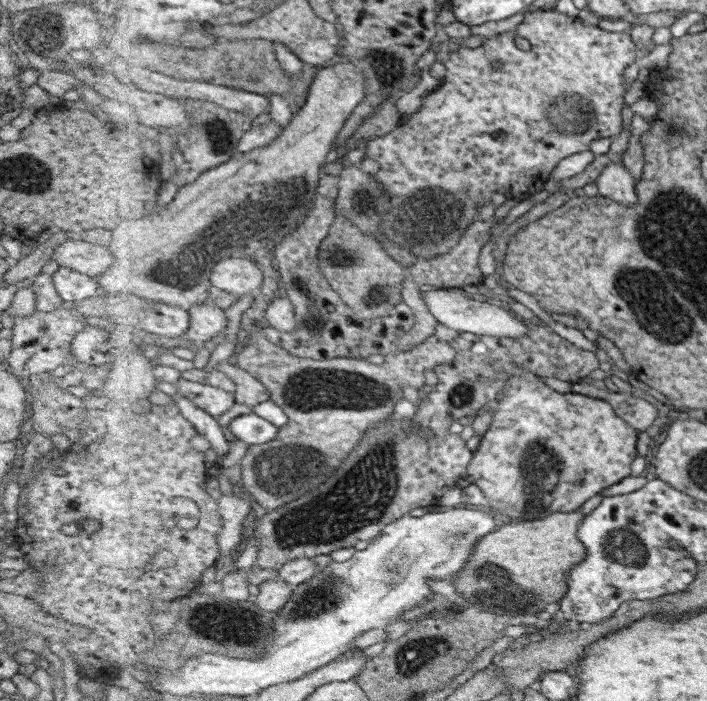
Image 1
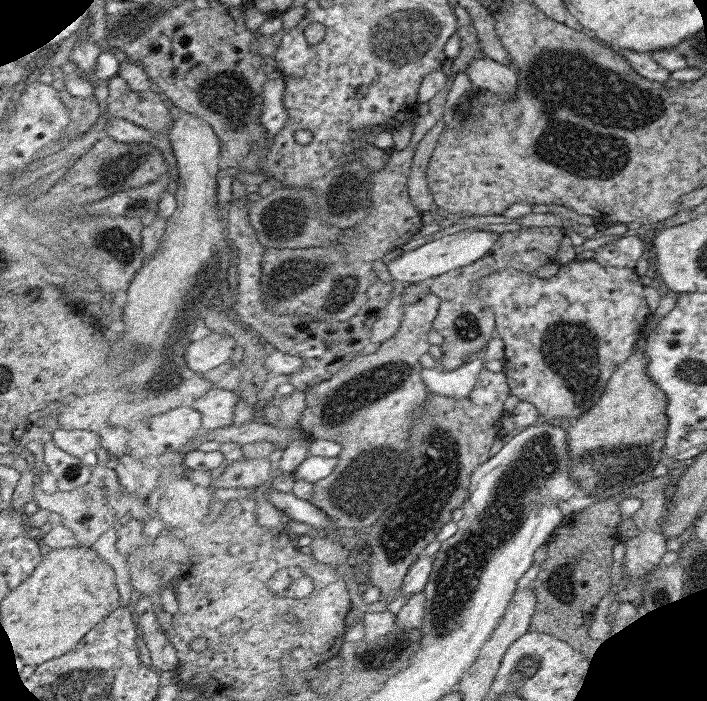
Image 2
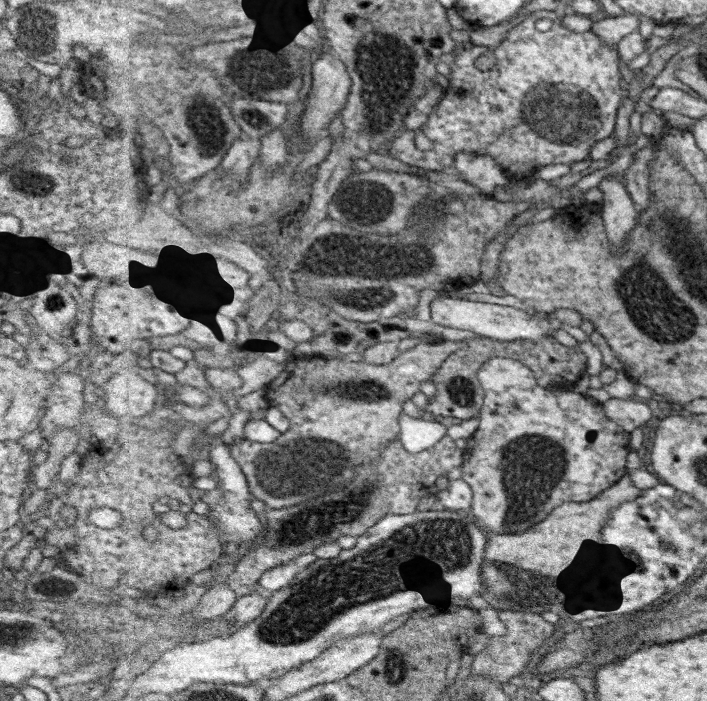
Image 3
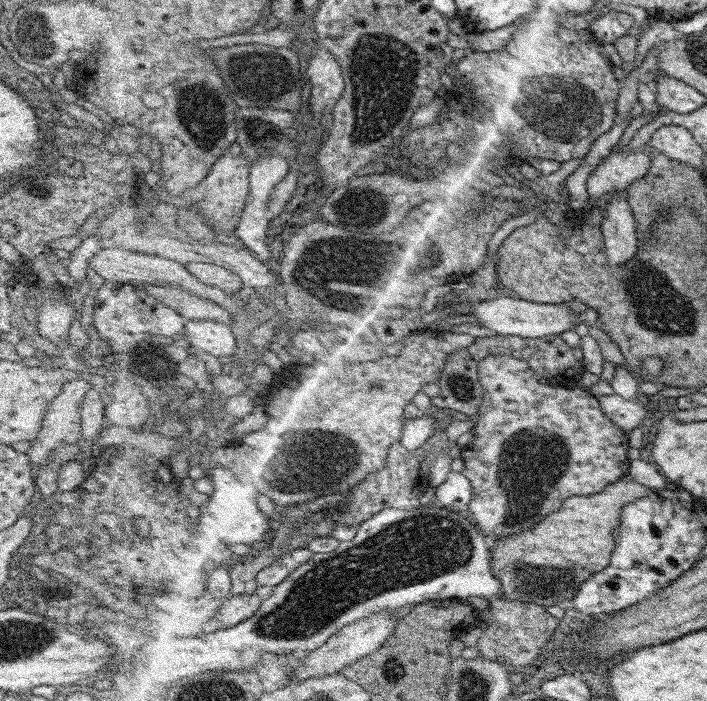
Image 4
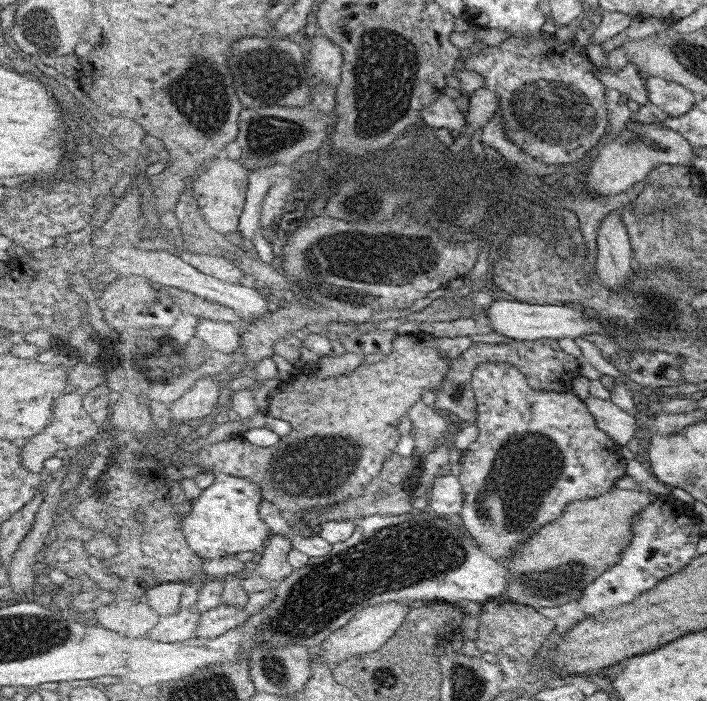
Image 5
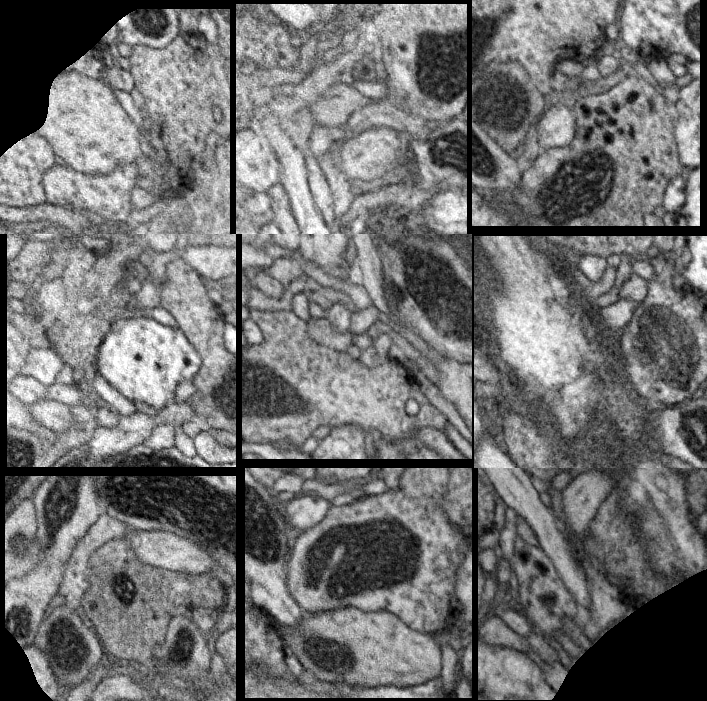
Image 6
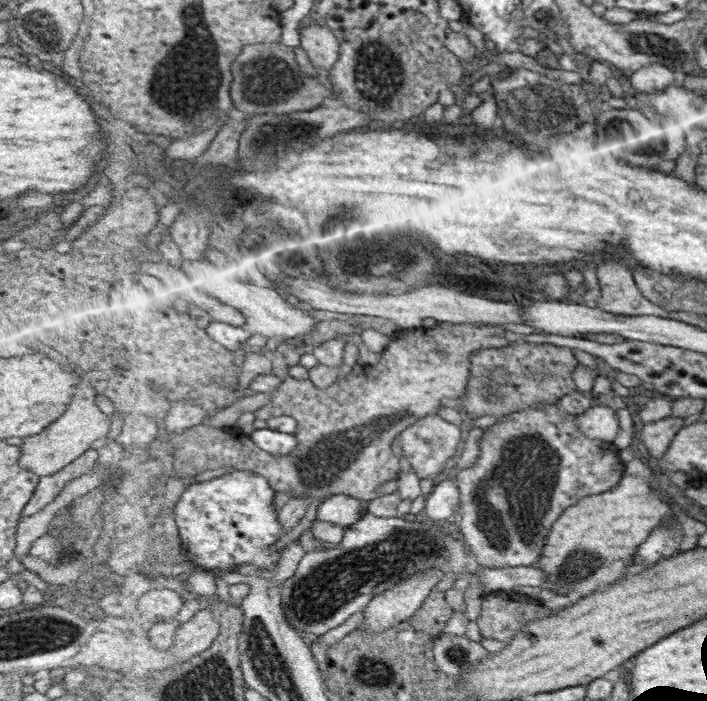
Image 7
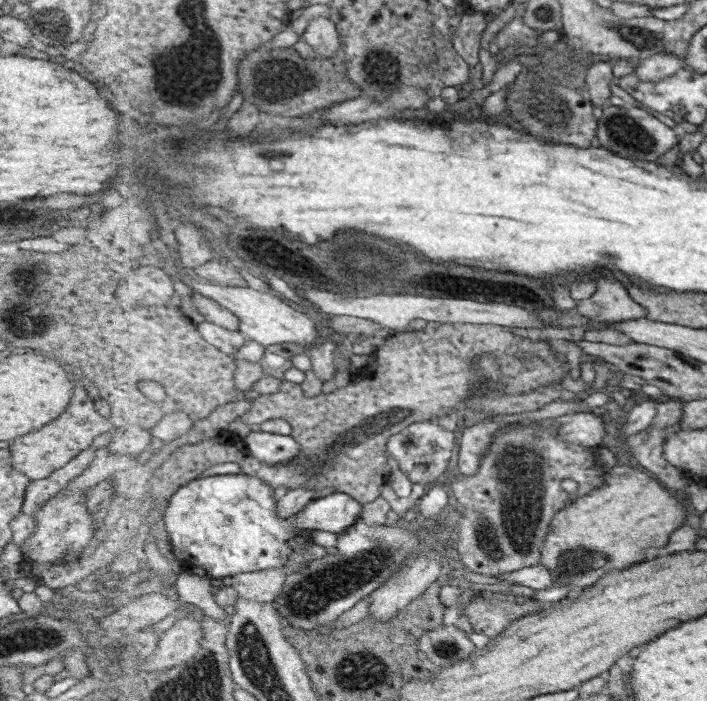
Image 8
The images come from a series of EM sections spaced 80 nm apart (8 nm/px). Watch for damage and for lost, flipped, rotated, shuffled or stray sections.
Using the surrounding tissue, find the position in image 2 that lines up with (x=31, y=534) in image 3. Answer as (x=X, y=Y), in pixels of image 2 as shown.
(x=181, y=679)

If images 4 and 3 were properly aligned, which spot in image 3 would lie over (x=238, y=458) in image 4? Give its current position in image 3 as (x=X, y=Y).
(x=240, y=453)

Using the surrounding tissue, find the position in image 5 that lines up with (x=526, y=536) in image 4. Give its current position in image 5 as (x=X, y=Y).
(x=523, y=541)

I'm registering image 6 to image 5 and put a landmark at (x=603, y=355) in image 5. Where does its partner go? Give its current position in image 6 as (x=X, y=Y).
(x=517, y=542)

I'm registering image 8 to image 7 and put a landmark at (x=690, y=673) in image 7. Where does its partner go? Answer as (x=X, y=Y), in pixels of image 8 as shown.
(x=685, y=675)

